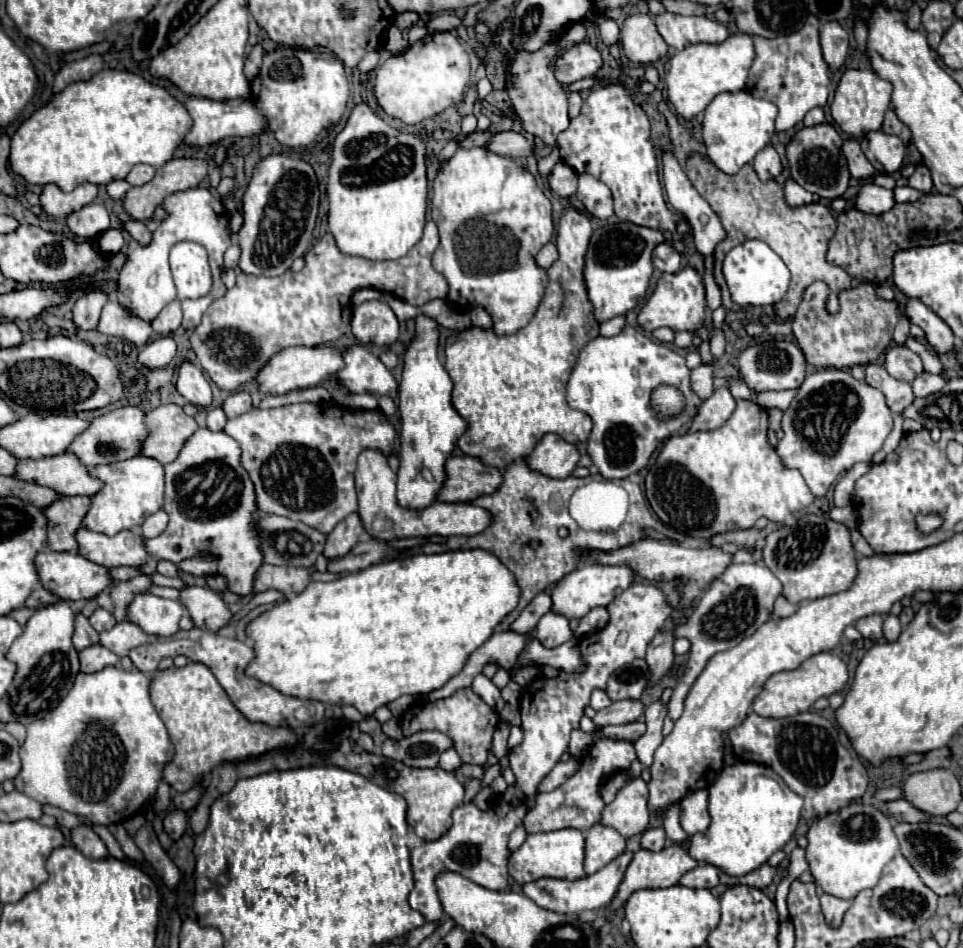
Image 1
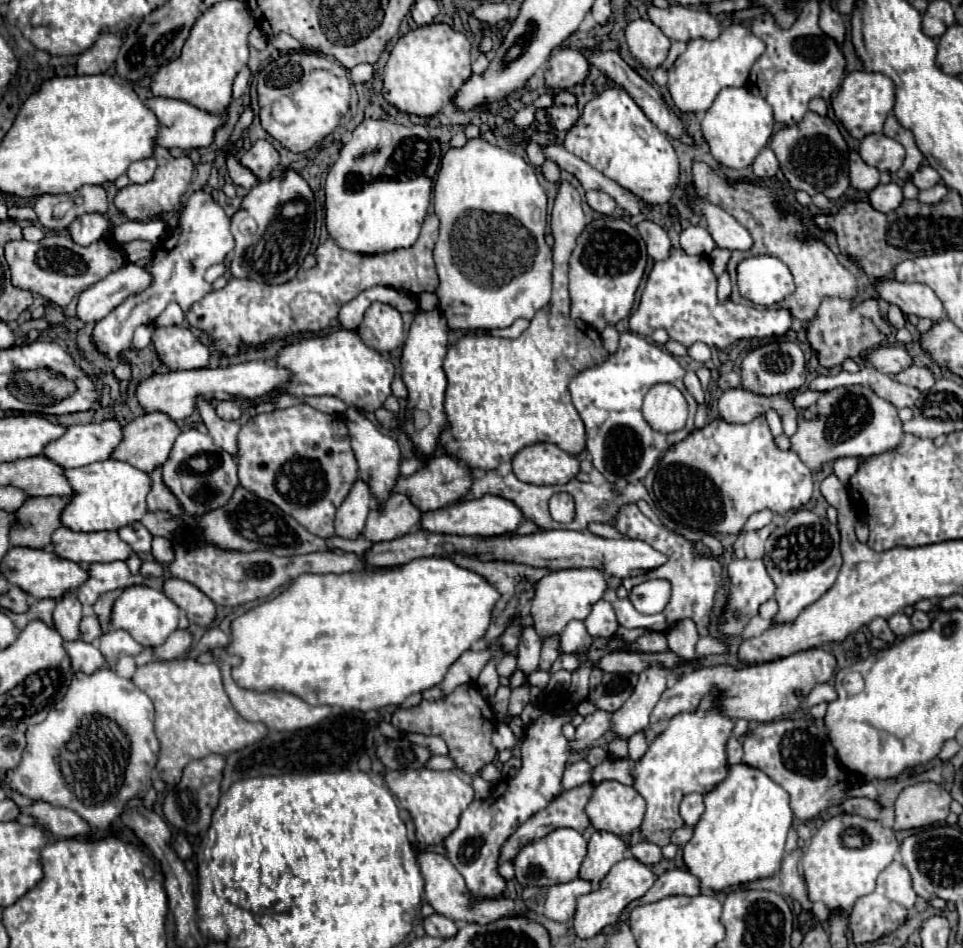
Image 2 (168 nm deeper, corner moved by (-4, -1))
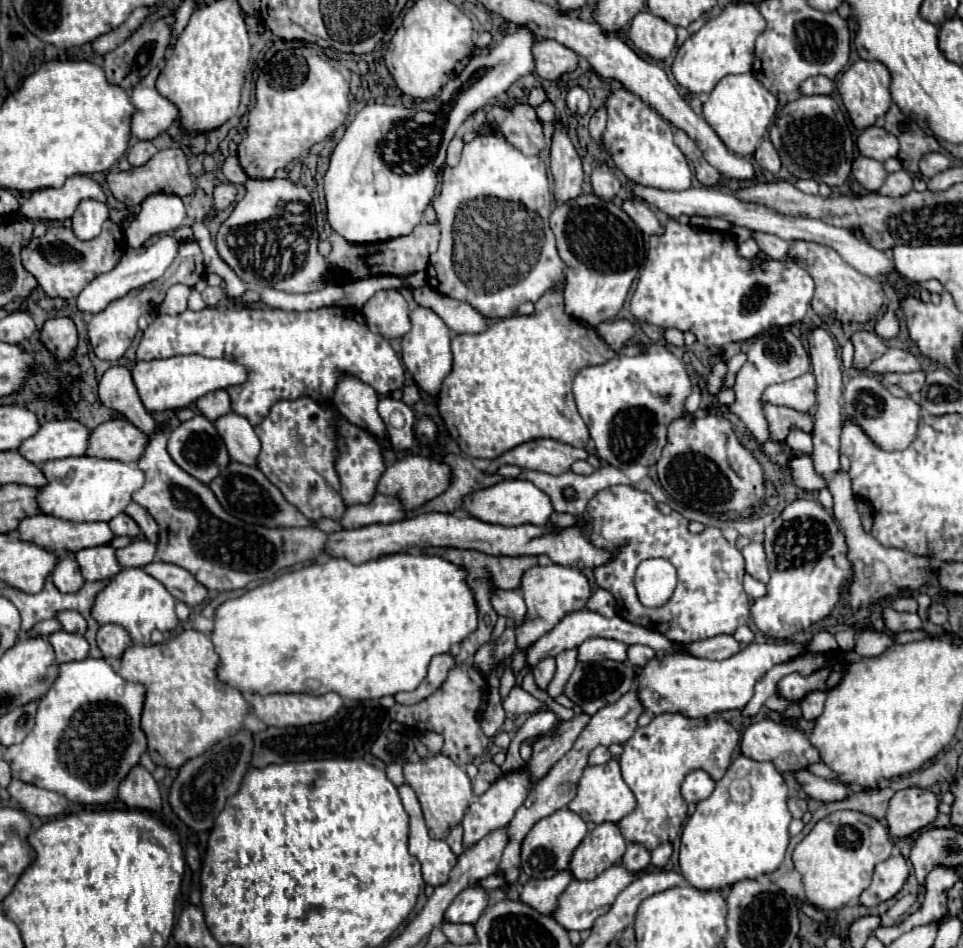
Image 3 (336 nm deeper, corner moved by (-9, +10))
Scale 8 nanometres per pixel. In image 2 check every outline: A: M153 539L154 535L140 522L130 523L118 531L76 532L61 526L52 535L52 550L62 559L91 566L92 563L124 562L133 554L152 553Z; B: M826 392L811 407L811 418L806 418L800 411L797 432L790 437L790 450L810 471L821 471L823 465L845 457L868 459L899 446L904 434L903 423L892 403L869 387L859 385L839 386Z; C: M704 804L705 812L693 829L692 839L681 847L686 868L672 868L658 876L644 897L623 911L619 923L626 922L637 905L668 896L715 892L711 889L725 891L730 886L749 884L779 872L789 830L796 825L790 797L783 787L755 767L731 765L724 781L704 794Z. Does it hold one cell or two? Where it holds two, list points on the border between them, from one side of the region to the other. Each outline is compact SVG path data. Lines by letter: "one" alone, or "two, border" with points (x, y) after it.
A: two, border (118, 531), (118, 535), (135, 553)
B: one
C: two, border (685, 868), (698, 877), (702, 891)

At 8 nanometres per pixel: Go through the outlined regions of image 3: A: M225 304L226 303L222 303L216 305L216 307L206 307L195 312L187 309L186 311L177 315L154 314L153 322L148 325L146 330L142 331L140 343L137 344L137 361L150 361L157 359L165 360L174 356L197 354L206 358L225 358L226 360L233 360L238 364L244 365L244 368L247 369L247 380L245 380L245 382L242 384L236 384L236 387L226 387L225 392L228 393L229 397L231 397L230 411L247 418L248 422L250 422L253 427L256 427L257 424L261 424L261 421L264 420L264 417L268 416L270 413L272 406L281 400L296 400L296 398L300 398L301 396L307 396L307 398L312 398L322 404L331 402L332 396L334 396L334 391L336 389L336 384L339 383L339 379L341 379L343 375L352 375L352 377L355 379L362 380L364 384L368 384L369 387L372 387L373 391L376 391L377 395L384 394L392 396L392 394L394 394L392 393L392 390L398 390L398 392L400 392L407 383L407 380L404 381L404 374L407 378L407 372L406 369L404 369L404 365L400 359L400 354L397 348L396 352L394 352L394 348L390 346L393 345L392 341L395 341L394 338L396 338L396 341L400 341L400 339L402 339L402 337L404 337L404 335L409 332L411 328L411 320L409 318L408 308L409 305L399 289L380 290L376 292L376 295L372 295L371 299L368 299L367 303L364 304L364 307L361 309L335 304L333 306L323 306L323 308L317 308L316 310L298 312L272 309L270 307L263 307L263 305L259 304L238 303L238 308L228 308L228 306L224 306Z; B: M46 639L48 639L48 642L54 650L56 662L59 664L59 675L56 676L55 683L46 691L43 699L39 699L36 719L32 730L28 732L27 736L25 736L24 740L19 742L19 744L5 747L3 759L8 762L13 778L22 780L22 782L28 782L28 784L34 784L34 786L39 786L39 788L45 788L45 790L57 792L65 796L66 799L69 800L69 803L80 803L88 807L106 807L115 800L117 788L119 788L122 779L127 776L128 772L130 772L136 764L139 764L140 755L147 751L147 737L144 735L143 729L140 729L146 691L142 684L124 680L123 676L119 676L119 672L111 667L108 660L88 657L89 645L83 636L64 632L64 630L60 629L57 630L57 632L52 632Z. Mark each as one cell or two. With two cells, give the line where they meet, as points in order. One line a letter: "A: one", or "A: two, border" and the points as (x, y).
A: two, border (361, 309), (360, 311), (367, 326), (372, 331), (383, 335), (391, 341)
B: two, border (87, 658), (73, 660), (59, 664)

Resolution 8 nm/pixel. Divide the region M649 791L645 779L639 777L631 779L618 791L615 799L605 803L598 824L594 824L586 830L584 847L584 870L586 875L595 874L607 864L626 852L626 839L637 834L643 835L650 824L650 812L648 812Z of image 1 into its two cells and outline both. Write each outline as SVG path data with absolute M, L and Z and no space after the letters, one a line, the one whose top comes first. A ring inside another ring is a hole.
M631 779L617 791L614 800L605 803L599 823L614 828L626 839L637 834L643 835L650 824L648 799L645 779Z
M594 824L585 832L584 870L586 875L595 874L626 852L626 838L614 828Z

